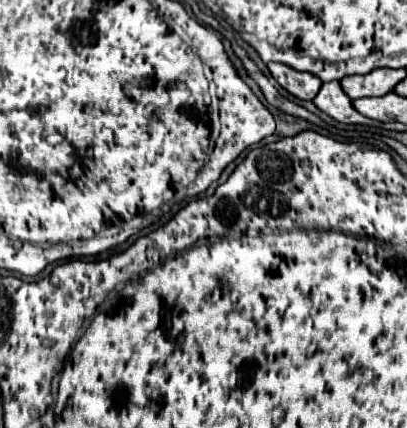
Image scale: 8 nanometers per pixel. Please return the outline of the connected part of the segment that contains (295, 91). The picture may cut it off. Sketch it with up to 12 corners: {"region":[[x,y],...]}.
{"region":[[268,63],[282,89],[312,101],[322,85],[318,77],[284,63]]}

